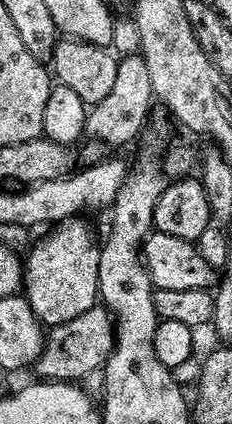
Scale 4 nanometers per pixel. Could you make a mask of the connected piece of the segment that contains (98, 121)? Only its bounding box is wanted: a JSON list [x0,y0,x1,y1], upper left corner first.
[86,53,154,146]

